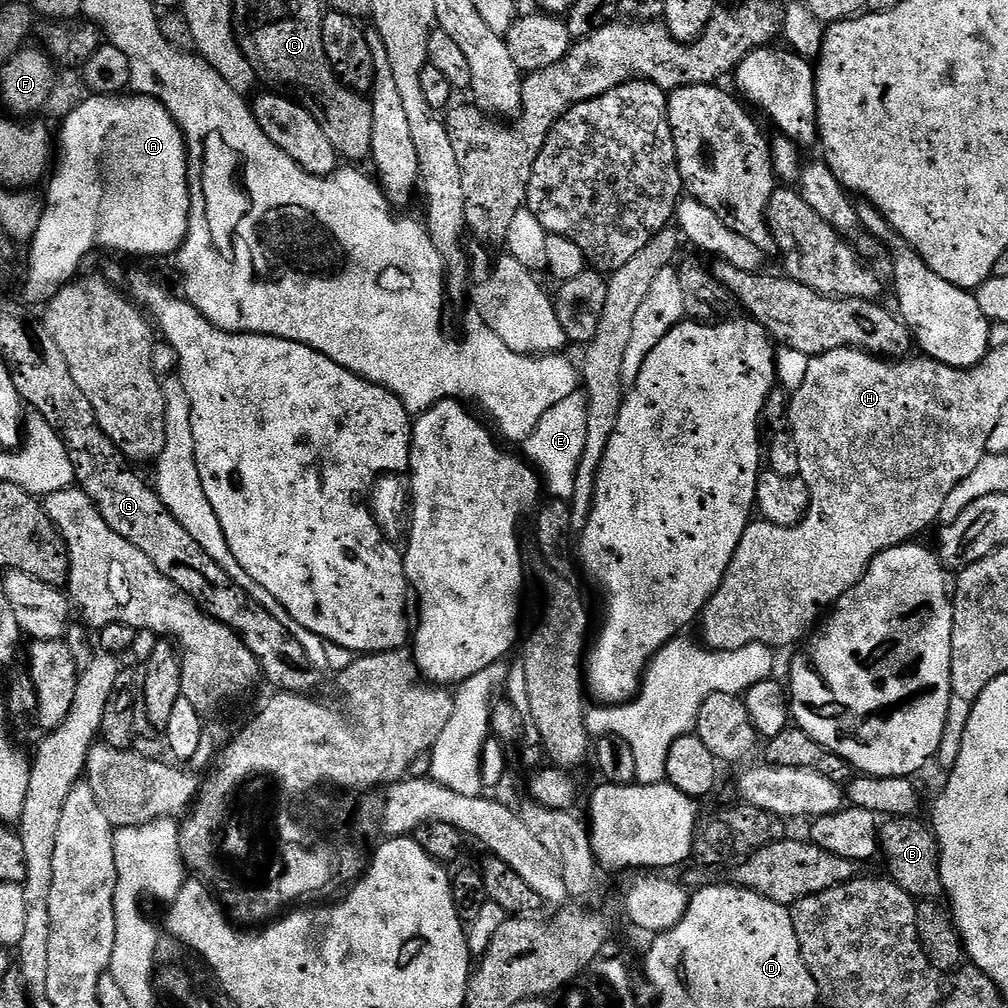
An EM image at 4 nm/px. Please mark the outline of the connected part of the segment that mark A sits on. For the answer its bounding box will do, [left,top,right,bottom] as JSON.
[28,94,192,306]

